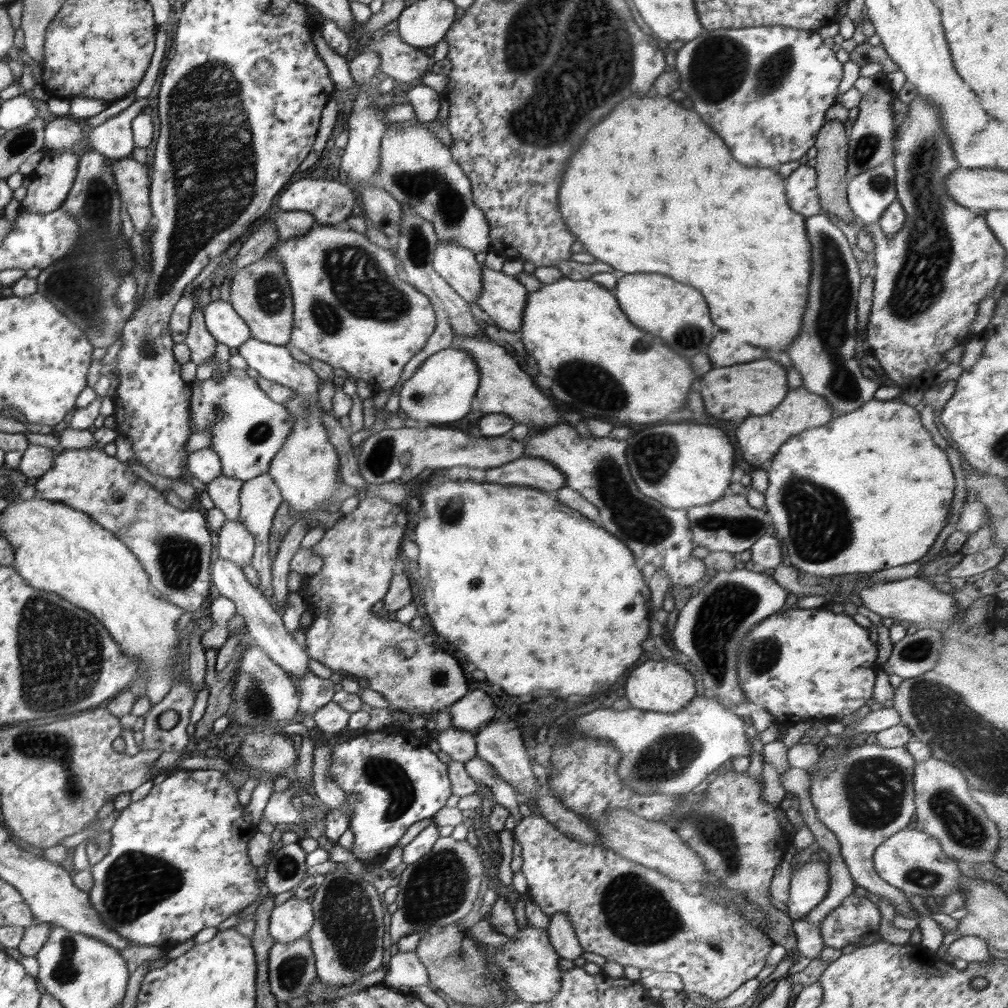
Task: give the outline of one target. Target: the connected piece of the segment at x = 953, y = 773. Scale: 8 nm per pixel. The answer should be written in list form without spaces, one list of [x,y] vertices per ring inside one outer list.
[[[932,755],[928,760],[916,762],[914,768],[914,804],[916,805],[916,821],[914,828],[938,839],[942,850],[952,859],[962,862],[992,862],[994,852],[1000,844],[1000,836],[996,823],[988,818],[984,807],[970,795],[970,787],[959,768],[952,766]]]

